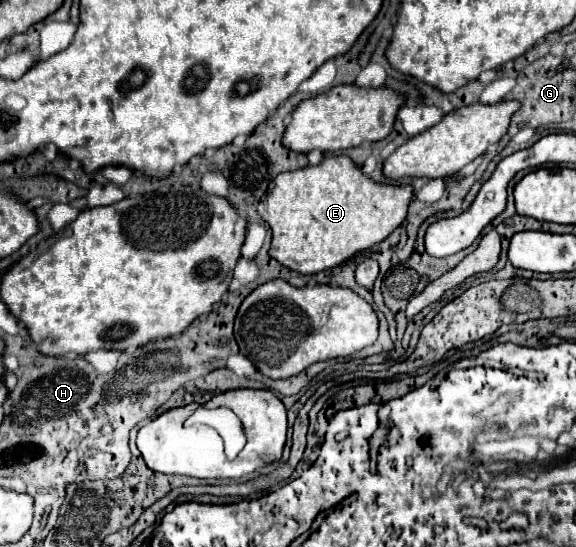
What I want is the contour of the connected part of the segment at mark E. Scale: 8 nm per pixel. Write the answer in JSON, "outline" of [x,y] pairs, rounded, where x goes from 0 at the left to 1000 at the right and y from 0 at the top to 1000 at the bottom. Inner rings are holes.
{"outline":[[[576,285],[552,303],[483,318],[448,388],[472,417],[469,468],[521,501],[552,501],[670,439],[708,395],[715,366],[715,336],[649,333],[608,285]]]}

